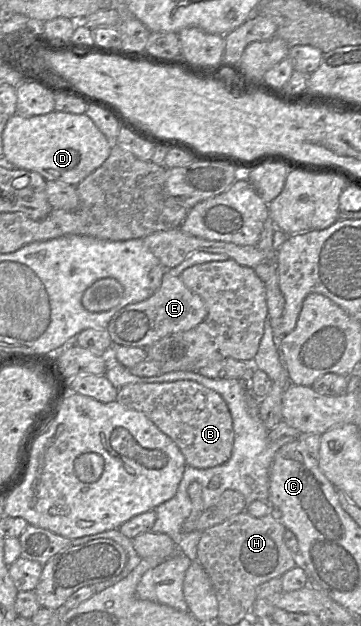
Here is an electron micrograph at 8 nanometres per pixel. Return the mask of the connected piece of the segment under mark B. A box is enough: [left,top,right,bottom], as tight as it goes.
[116,381,234,468]

